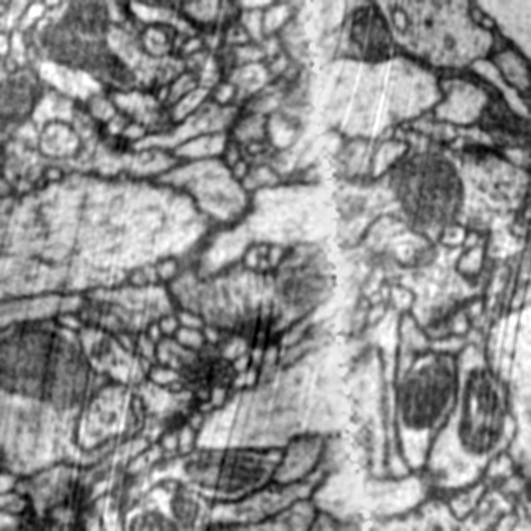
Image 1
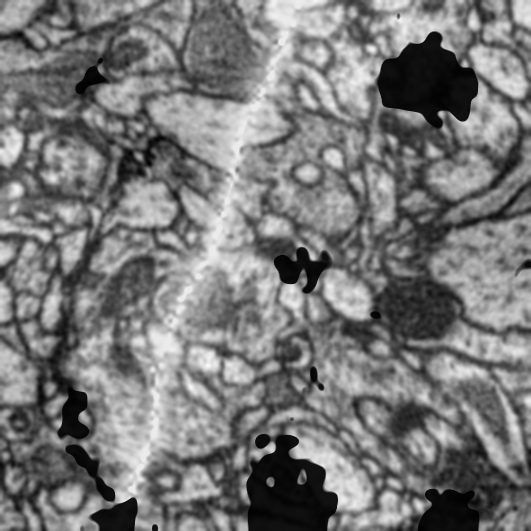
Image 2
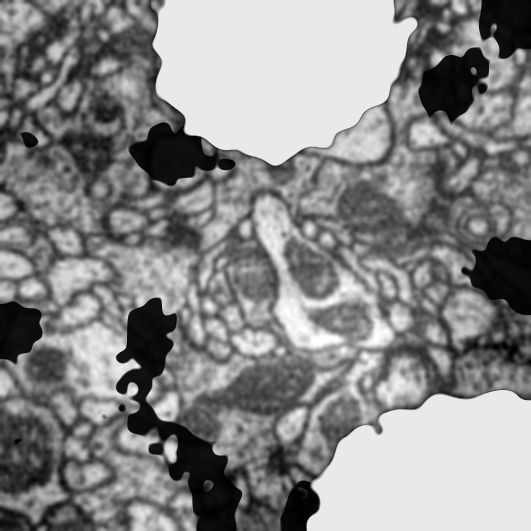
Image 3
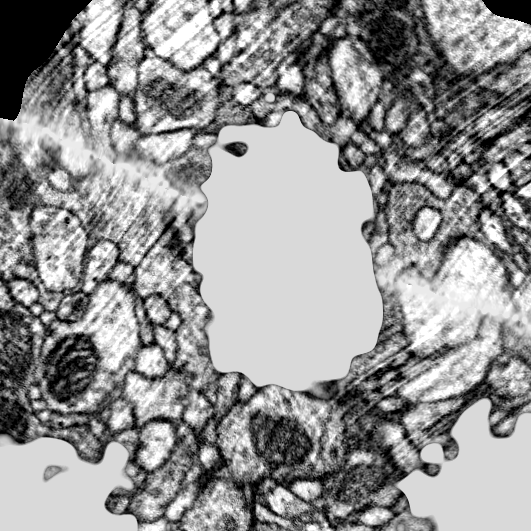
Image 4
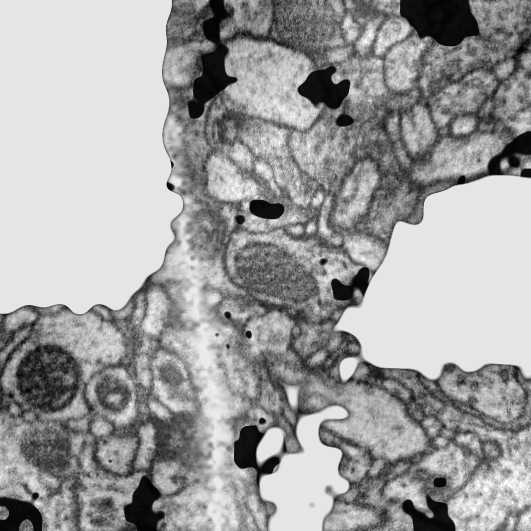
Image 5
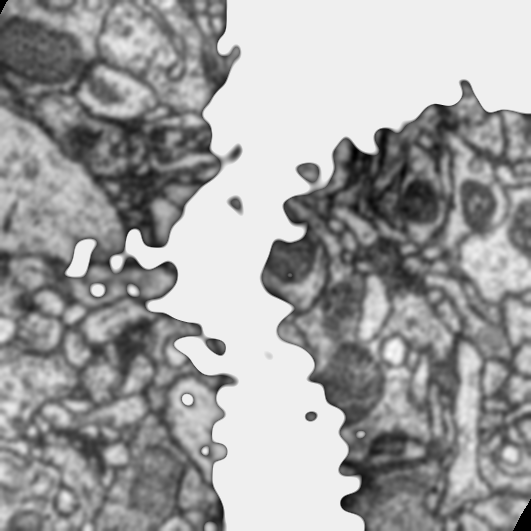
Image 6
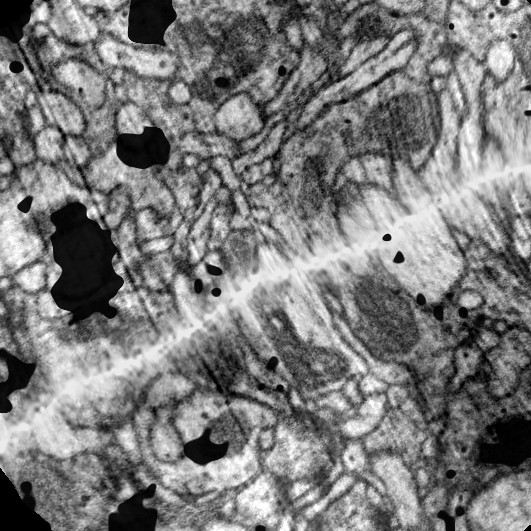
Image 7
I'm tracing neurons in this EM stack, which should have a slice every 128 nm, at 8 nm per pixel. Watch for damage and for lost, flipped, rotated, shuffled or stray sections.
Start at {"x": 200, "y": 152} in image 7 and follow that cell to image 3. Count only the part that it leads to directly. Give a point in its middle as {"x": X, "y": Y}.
{"x": 122, "y": 222}

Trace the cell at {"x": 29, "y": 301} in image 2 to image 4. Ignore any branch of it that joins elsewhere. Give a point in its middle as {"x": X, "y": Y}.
{"x": 166, "y": 337}

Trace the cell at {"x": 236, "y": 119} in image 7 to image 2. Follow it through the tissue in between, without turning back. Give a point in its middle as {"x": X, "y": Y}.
{"x": 154, "y": 204}

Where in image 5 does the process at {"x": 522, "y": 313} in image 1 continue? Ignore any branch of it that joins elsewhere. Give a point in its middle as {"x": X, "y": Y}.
{"x": 48, "y": 371}

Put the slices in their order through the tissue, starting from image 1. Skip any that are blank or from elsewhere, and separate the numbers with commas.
1, 6, 5, 2, 4, 3, 7

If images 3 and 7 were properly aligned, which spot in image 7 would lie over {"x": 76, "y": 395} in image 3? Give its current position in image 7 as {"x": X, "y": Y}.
{"x": 25, "y": 249}

